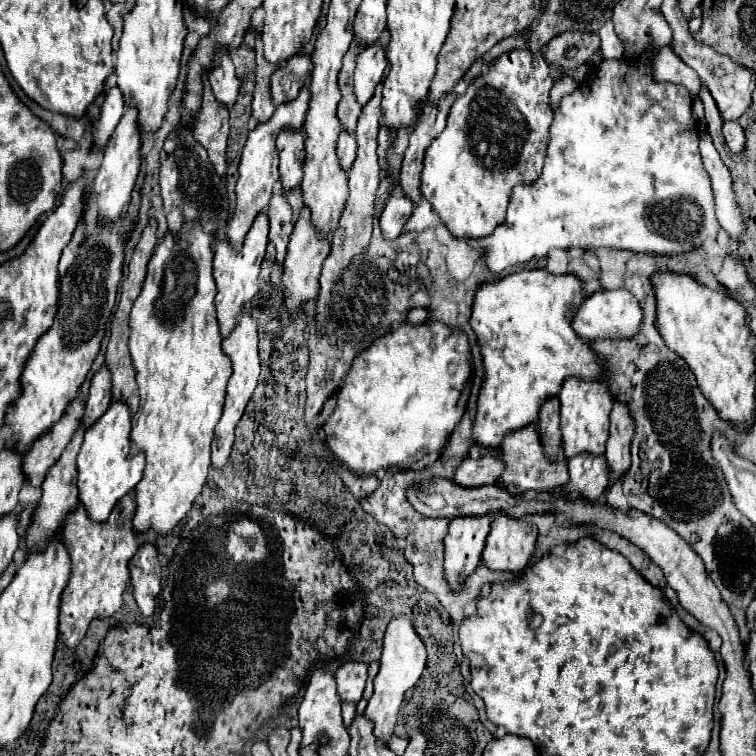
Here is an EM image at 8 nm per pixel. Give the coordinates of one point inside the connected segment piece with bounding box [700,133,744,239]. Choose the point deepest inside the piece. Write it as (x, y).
(729, 216)

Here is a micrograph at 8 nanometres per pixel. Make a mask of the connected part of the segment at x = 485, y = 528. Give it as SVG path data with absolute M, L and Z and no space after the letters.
M456 517L444 537L444 577L450 591L460 591L466 575L474 573L490 531L490 517Z

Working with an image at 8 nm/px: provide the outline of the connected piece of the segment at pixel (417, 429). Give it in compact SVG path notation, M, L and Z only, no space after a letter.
M428 321L428 325L404 323L396 331L374 341L374 345L354 359L350 375L346 375L338 391L338 405L322 427L326 433L326 445L340 463L358 475L374 475L380 469L410 469L424 455L436 453L446 445L462 417L464 401L468 401L472 387L470 379L472 355L464 331L442 325L440 321Z

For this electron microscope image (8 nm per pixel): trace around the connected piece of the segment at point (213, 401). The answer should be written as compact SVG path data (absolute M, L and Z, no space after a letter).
M186 223L178 233L178 241L166 233L148 263L142 293L134 301L134 309L130 313L128 349L140 391L140 407L132 421L130 447L136 453L142 451L146 455L144 477L134 489L134 533L154 531L156 537L168 535L192 509L194 499L200 495L208 477L210 443L214 439L214 427L222 415L226 385L232 373L230 359L222 353L222 337L218 333L214 307L216 283L212 277L212 241L214 237L210 237L210 233L202 233L202 227L196 223Z

